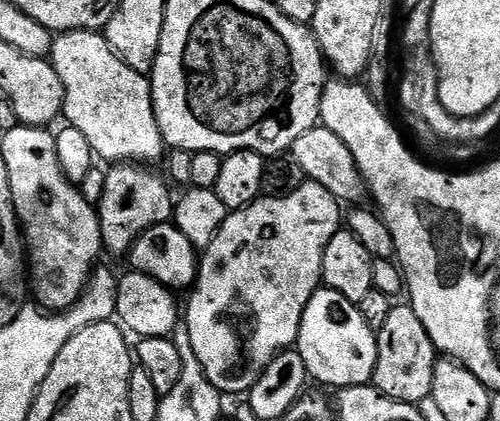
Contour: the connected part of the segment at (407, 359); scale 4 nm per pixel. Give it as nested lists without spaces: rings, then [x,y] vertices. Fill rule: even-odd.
[[[394,303],[383,326],[376,329],[377,361],[371,384],[387,398],[419,405],[422,400],[433,395],[433,374],[439,353],[431,342],[431,334],[427,334],[427,326],[419,322],[419,314],[415,314],[412,304],[400,303]]]

